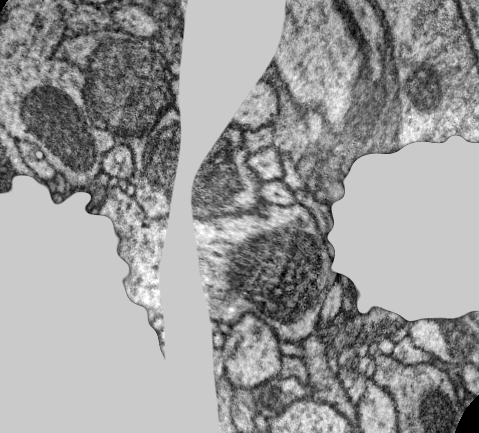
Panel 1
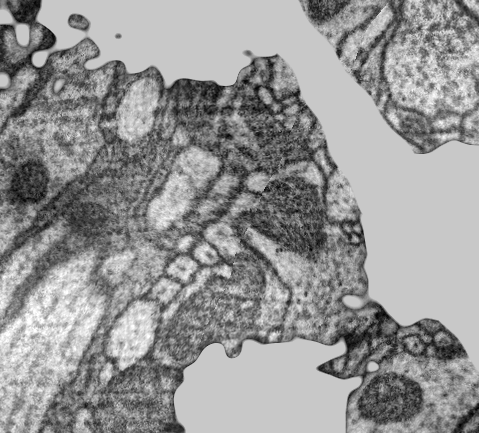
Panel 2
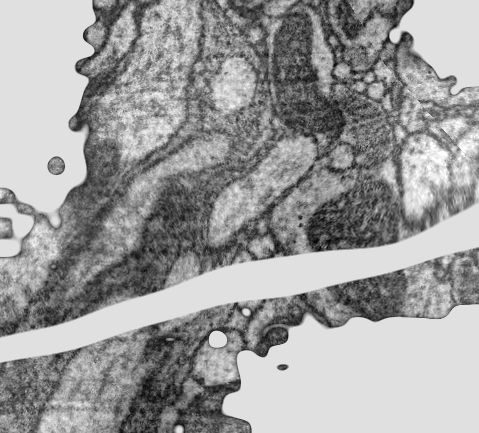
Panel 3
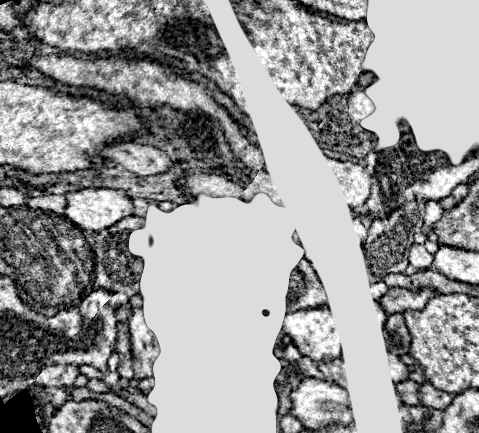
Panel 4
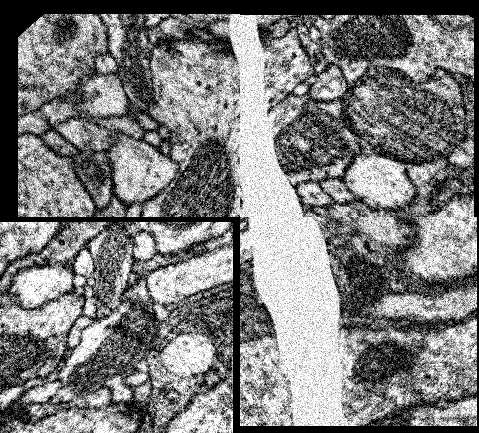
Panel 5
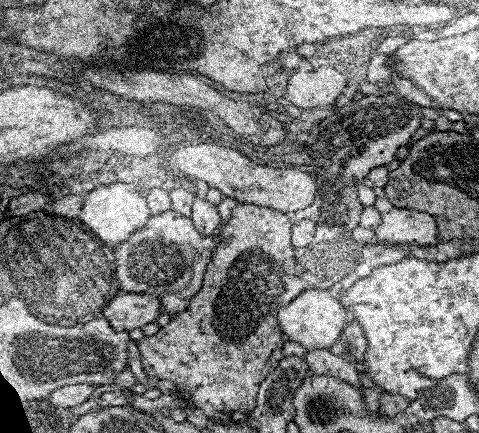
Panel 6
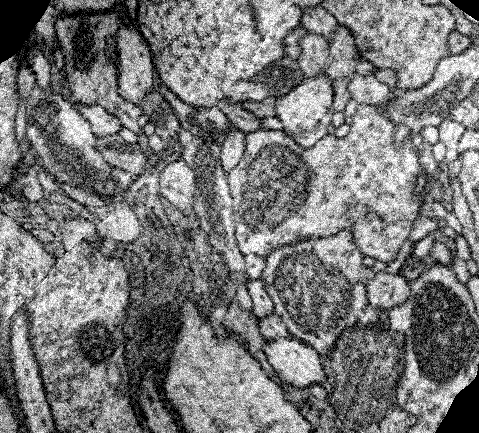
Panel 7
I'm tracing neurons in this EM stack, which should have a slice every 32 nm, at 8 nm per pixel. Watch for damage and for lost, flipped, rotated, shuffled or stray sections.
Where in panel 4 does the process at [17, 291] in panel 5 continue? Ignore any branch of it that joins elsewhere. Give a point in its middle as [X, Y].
[472, 269]

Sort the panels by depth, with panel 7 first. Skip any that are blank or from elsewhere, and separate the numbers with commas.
7, 1, 2, 5, 4, 3, 6

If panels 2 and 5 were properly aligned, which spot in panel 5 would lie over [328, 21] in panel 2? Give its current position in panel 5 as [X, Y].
[32, 337]

